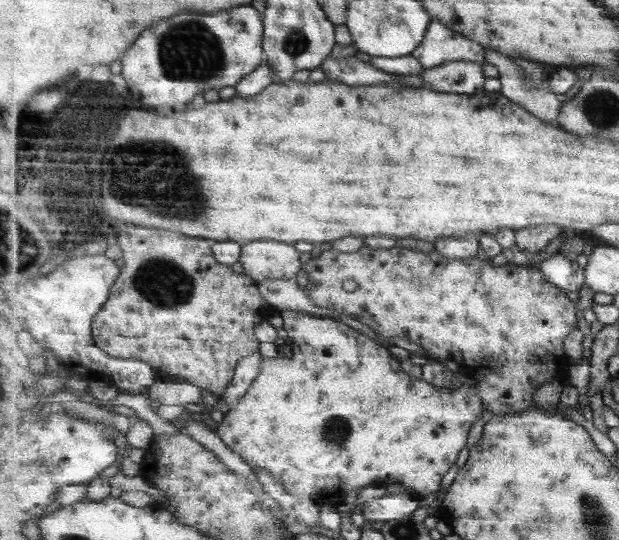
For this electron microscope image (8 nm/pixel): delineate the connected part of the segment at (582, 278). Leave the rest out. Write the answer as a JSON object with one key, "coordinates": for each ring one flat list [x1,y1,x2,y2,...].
{"coordinates":[[557,253,541,262,538,267,545,272,548,279,564,291,582,291,587,286,587,268,582,267,576,259]]}

